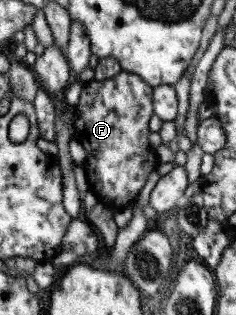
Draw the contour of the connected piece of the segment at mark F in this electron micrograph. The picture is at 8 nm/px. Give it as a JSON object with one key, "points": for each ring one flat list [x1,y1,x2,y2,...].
{"points":[[120,71,103,81,90,79,83,84,78,103,73,107,71,126,72,136,83,146,86,158,82,162,87,178,88,191,97,198,111,213,117,213,132,206,140,189,145,185,148,175,159,165,157,152,148,142,151,129,149,118,153,115,151,100,153,88,148,86,139,76]]}

